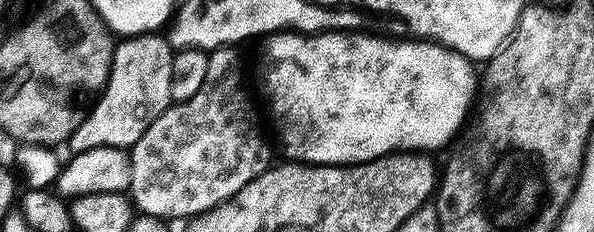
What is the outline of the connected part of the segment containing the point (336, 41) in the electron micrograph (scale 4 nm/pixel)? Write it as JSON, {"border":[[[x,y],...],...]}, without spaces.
{"border":[[[331,29],[321,33],[269,36],[266,95],[270,98],[270,111],[278,122],[278,135],[286,146],[287,160],[349,165],[395,153],[434,153],[437,147],[449,144],[463,130],[476,99],[475,64],[440,43],[417,37],[381,39],[378,35],[381,34],[363,33],[358,29]]]}

